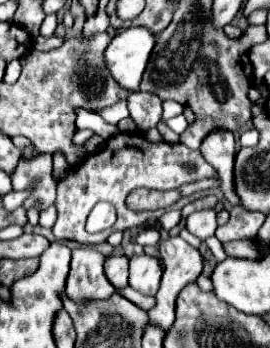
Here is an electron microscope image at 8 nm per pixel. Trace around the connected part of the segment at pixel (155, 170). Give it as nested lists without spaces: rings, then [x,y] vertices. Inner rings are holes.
[[[133,132],[133,134],[117,134],[113,140],[117,140],[121,146],[111,154],[109,158],[109,148],[111,140],[105,142],[105,146],[89,154],[81,164],[71,166],[67,170],[67,176],[57,182],[57,224],[53,226],[53,236],[57,240],[75,240],[79,244],[101,244],[111,232],[117,230],[129,230],[135,226],[143,226],[147,220],[151,220],[149,212],[143,214],[133,214],[125,206],[125,198],[131,190],[135,188],[149,188],[149,190],[173,190],[179,188],[181,184],[189,184],[195,180],[203,178],[217,178],[217,172],[213,166],[205,162],[199,150],[191,150],[183,144],[169,144],[169,142],[149,142],[145,140],[143,134]],[[185,162],[191,162],[195,166],[195,172],[185,170]],[[97,202],[109,202],[117,208],[117,222],[109,230],[103,230],[99,234],[89,234],[85,230],[85,220],[91,212],[91,208]]]

